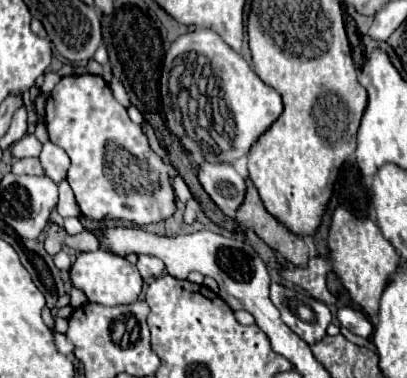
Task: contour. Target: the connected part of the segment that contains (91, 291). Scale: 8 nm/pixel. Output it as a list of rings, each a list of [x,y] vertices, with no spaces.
[[[103,250],[77,254],[77,258],[69,270],[69,280],[75,288],[79,288],[87,296],[89,302],[97,302],[103,306],[117,306],[117,304],[135,302],[141,292],[141,286],[143,286],[143,280],[139,276],[139,270],[135,264],[127,262],[121,256],[113,256],[109,252],[103,252]]]

